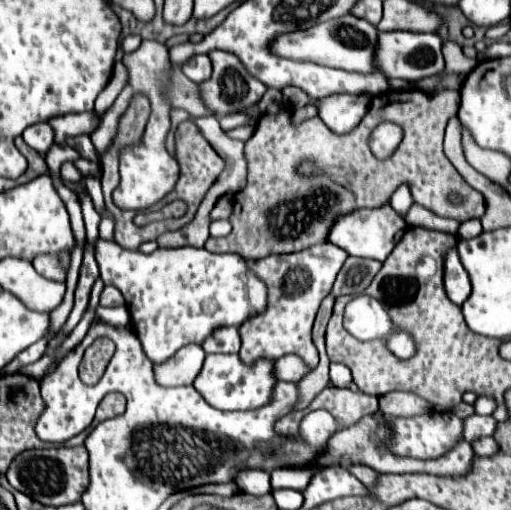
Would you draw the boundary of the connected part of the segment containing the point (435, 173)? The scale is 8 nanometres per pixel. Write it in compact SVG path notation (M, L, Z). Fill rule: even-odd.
M387 91L387 93L381 93L375 97L375 105L369 109L363 123L347 135L335 135L323 123L321 117L311 117L299 125L293 125L293 121L291 121L293 111L287 107L283 107L277 115L261 115L259 123L257 123L259 129L255 127L255 133L245 143L245 157L249 161L249 181L247 181L247 187L243 189L243 193L239 193L233 198L235 205L233 205L231 217L229 217L229 221L233 223L233 231L223 239L207 239L205 249L213 251L213 253L237 253L245 259L255 259L255 261L263 259L267 255L273 255L273 253L297 253L311 245L325 243L327 235L329 235L333 223L339 219L339 215L353 213L355 209L363 209L363 207L375 209L375 207L383 207L385 203L389 203L389 197L401 183L409 185L413 201L417 205L421 205L441 217L449 217L459 223L467 221L467 219L483 217L485 201L483 201L481 193L463 181L463 177L457 173L457 169L449 163L449 159L443 153L445 125L447 125L449 117L457 115L457 111L459 111L459 91L439 91L439 93L429 93L429 95L423 91ZM383 121L397 123L403 129L403 139L391 157L377 159L369 149L369 135ZM267 153L273 153L273 159L277 159L273 173L267 169ZM303 163L313 165L311 175L299 173L299 165L303 165ZM275 191L277 191L277 201L271 199L271 195ZM449 193L459 193L463 197L463 203L461 205L447 203Z

